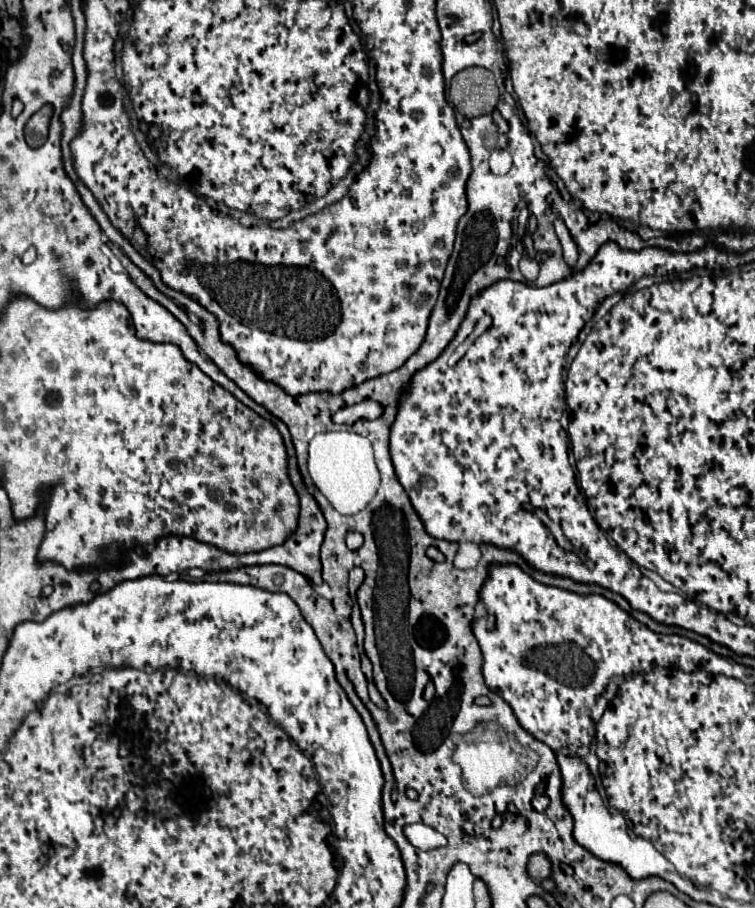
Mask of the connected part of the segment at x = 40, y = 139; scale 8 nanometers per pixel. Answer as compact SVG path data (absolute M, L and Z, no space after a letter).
M45 105L41 111L37 111L25 126L25 140L32 148L38 148L43 145L47 139L47 127L51 119L51 107Z

